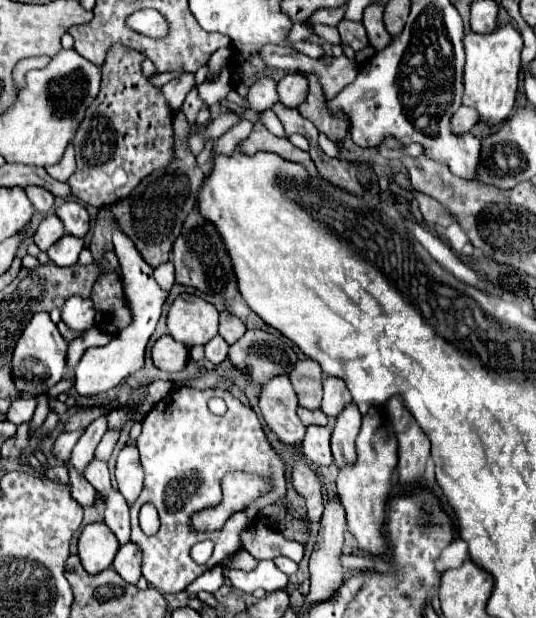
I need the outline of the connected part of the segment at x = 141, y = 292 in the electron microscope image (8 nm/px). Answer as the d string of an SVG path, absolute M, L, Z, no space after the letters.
M112 225L112 243L114 243L114 251L122 265L122 281L126 285L126 295L128 295L134 317L132 317L132 323L126 329L122 329L122 333L118 333L118 337L114 337L108 345L90 347L82 355L82 359L76 367L76 385L74 385L74 389L82 397L106 393L108 389L120 385L128 375L132 375L134 371L138 371L144 365L146 343L156 329L156 323L162 313L162 305L168 297L168 293L162 291L152 277L154 269L142 259L138 249L134 249L134 243L118 229L118 225Z

